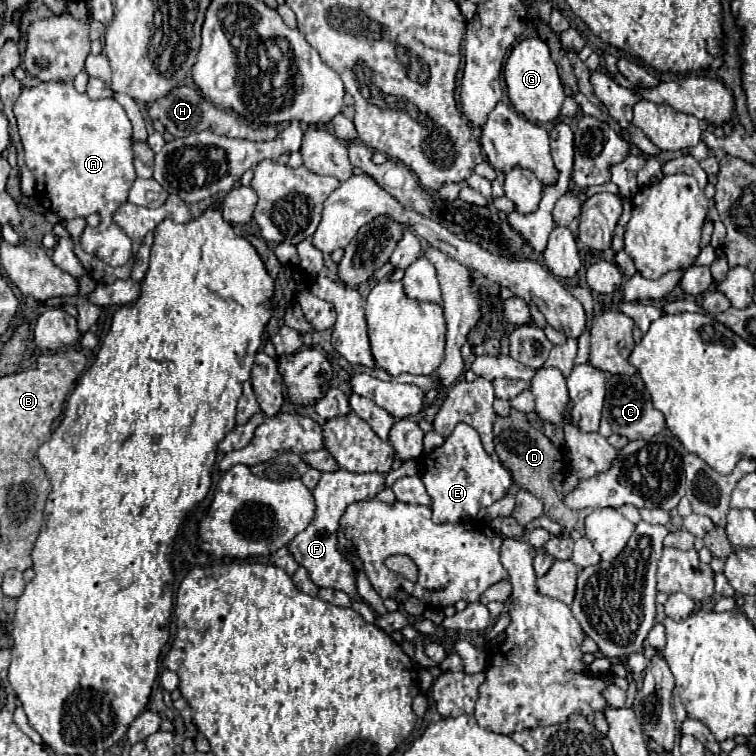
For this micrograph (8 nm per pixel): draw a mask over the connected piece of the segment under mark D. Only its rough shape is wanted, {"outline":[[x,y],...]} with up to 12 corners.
{"outline":[[511,410],[495,420],[495,452],[515,486],[537,496],[561,536],[581,526],[551,484],[561,450]]}

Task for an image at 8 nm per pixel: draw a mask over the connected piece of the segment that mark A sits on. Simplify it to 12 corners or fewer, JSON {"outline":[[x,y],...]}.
{"outline":[[71,82],[23,88],[15,118],[39,202],[99,214],[97,254],[135,182],[131,122]]}

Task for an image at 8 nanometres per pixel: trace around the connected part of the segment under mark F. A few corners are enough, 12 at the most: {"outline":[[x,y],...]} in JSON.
{"outline":[[323,472],[315,518],[289,544],[319,588],[357,594],[355,568],[339,552],[341,516],[373,500],[379,472]]}

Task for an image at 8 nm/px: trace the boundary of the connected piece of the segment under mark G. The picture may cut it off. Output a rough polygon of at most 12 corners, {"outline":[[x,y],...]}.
{"outline":[[543,40],[515,44],[507,94],[529,122],[559,116],[565,100]]}

